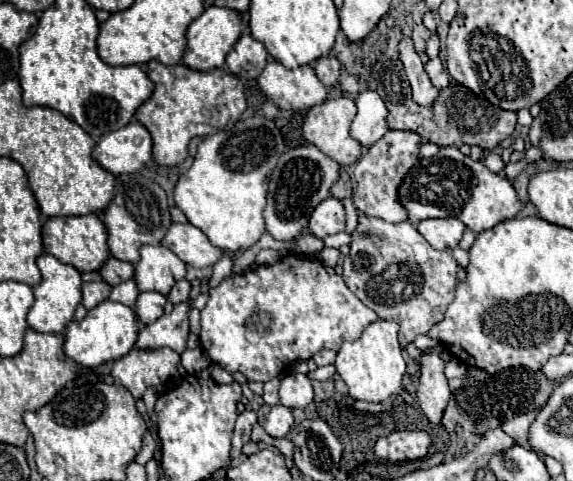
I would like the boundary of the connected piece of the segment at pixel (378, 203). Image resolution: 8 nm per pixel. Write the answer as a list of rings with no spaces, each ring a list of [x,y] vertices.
[[[386,131],[382,139],[378,139],[364,155],[356,161],[354,167],[354,179],[358,183],[354,191],[354,205],[360,213],[370,217],[380,217],[384,221],[400,223],[406,221],[406,211],[402,211],[402,205],[398,203],[398,183],[406,177],[408,169],[414,167],[418,161],[418,149],[422,145],[422,139],[410,131]]]

